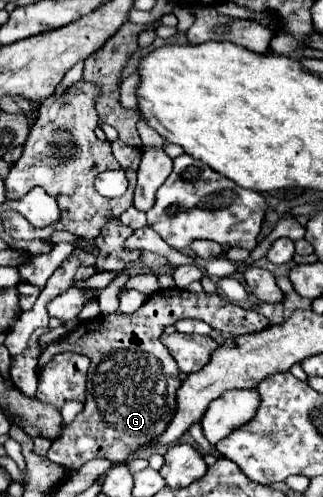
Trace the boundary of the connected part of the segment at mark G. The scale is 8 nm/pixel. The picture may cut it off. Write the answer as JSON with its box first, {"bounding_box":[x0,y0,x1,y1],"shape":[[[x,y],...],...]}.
{"bounding_box":[39,288,269,470],"shape":[[[181,288],[157,290],[131,316],[115,312],[91,322],[81,322],[65,336],[65,340],[51,342],[39,358],[39,368],[61,350],[71,350],[91,358],[87,374],[89,402],[85,402],[85,410],[63,430],[61,438],[51,444],[47,452],[51,462],[73,470],[91,458],[127,462],[141,446],[151,444],[159,434],[163,434],[163,428],[167,428],[167,422],[175,416],[175,394],[181,380],[177,362],[171,358],[167,348],[159,344],[159,336],[165,326],[183,318],[205,320],[211,328],[233,336],[255,334],[269,326],[265,316],[255,310],[243,310],[219,294],[191,294]]]}

